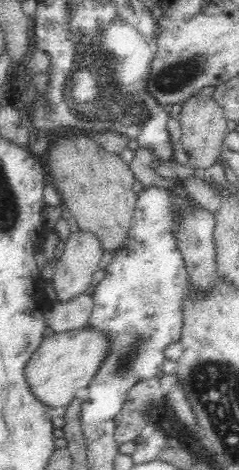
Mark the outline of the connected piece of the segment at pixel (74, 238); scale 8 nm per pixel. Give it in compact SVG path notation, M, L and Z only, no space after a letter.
M77 230L70 234L65 245L50 280L59 302L73 300L86 293L104 254L102 243L94 233Z

